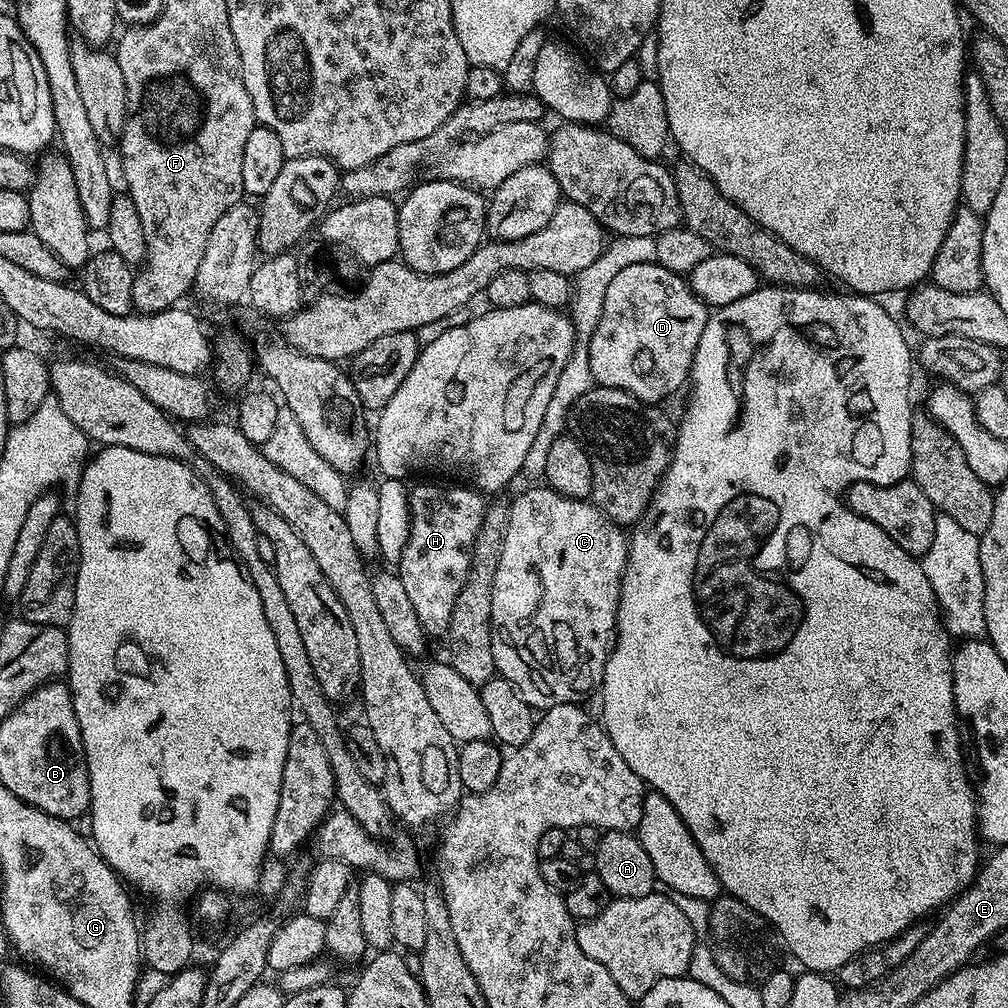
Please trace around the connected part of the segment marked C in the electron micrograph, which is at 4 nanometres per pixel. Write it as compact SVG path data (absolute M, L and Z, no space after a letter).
M528 488L521 496L516 496L512 504L507 505L508 525L502 546L502 558L498 562L498 574L494 574L494 602L492 603L492 645L494 646L494 662L496 671L504 679L509 680L522 694L522 698L531 704L533 709L543 710L559 704L575 704L583 701L587 692L595 693L604 678L608 656L616 643L616 619L620 602L620 587L628 561L629 537L625 529L615 524L595 504L588 500L575 500L558 494L553 488Z

